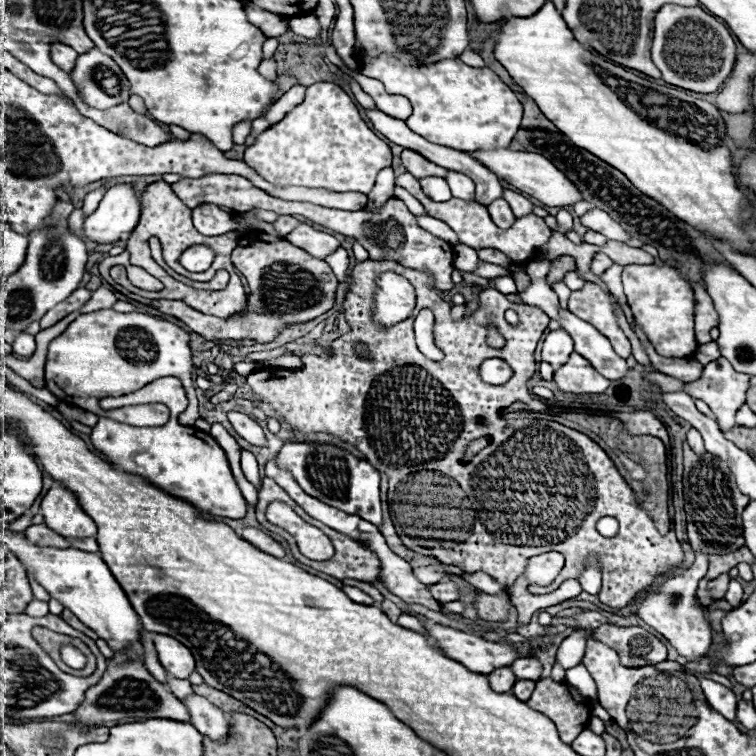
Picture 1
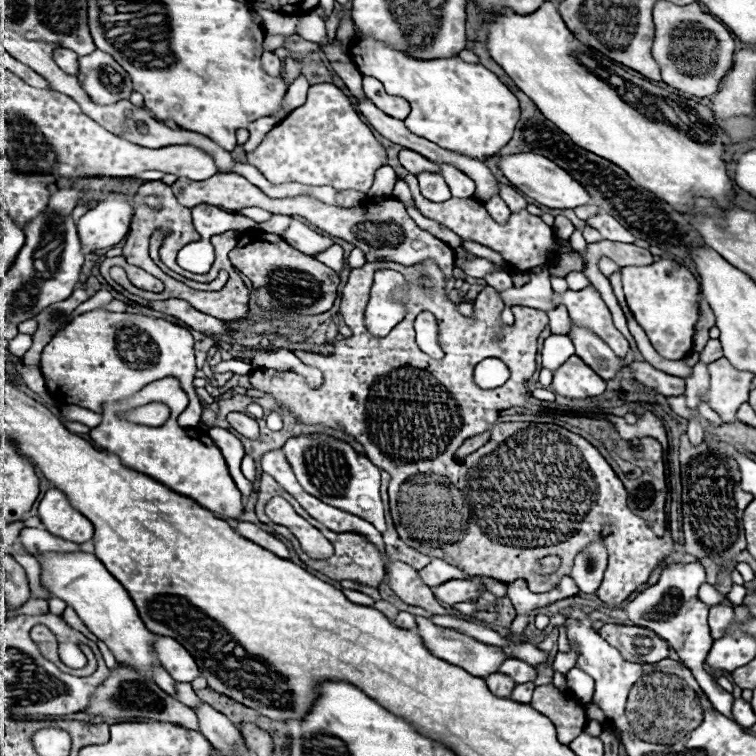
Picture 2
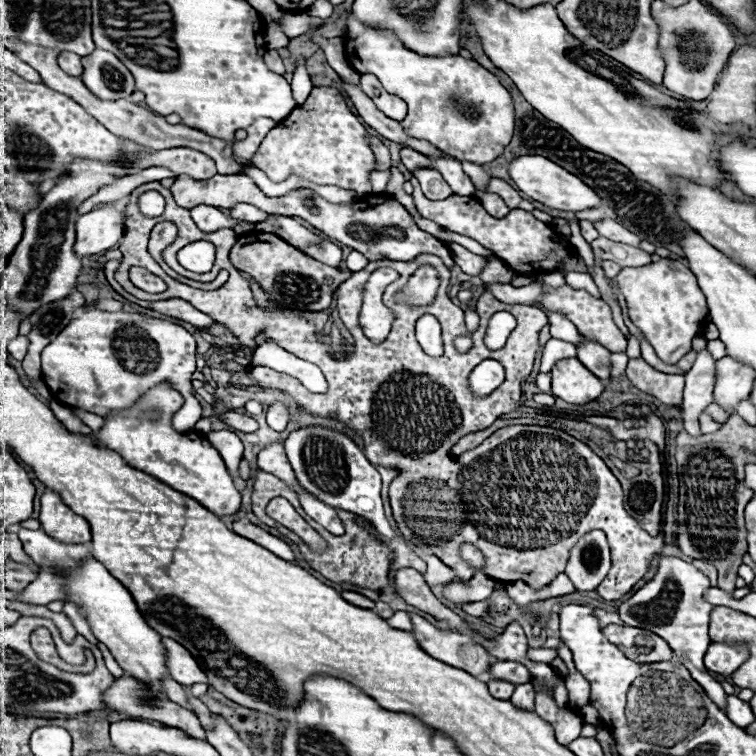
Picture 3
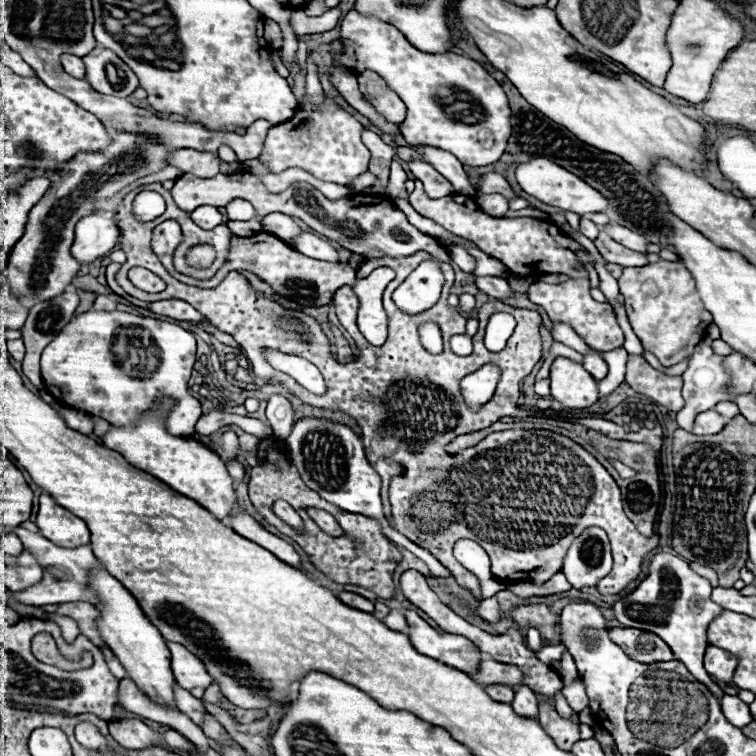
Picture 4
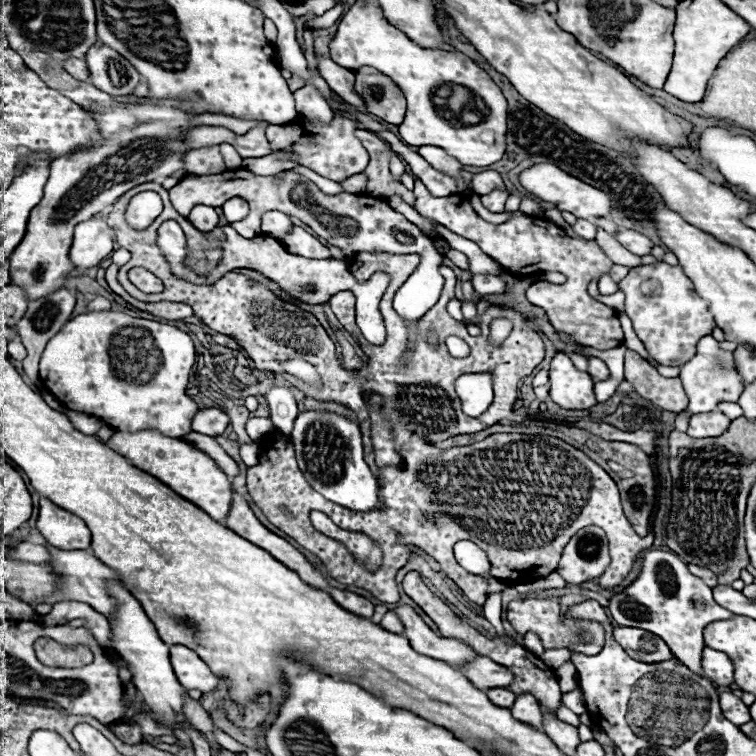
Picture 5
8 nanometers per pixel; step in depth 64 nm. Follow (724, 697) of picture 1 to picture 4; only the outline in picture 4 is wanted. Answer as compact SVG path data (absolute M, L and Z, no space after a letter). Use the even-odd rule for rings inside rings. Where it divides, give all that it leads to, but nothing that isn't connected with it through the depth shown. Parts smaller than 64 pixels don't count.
M660 552L652 556L650 574L646 576L646 580L640 582L640 586L632 594L614 602L612 608L622 626L640 628L658 634L672 648L674 658L678 658L698 682L706 684L708 690L718 700L722 700L724 696L722 688L710 678L710 674L704 670L702 664L704 650L708 646L706 628L722 610L718 604L710 600L710 592L712 592L710 582L700 574L696 574L686 560L682 560L680 556Z

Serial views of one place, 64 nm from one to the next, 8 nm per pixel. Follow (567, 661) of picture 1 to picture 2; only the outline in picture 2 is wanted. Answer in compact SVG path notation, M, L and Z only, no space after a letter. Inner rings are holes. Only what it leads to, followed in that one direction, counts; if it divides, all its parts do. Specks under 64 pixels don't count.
M568 644L570 646L570 652L558 652L556 658L554 658L554 670L566 674L570 668L576 666L576 658L578 658L578 650L574 650L576 644Z

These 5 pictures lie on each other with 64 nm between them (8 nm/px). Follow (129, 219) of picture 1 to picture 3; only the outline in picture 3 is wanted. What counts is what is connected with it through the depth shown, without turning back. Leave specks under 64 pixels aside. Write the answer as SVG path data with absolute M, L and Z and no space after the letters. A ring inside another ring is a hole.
M100 206L76 222L76 254L80 258L106 252L124 236L124 206Z

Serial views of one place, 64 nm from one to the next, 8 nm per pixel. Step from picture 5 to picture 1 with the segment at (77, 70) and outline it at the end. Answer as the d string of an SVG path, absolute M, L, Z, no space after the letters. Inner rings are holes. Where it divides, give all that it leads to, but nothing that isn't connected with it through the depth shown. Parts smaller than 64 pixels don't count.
M62 42L50 44L50 58L52 58L52 62L54 62L56 66L64 68L64 72L72 72L70 68L72 68L72 64L76 62L76 56L78 56L78 52L74 52L72 48L68 48L68 46L62 44Z

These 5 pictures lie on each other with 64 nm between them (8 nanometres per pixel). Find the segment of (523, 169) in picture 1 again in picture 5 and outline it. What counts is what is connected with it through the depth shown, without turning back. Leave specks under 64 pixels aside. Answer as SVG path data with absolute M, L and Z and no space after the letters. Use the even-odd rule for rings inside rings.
M534 164L520 172L520 184L534 196L538 196L544 202L554 204L558 210L570 212L576 218L592 218L592 216L608 216L610 212L610 200L600 192L598 188L592 188L590 184L584 184L582 180L576 180L568 172L560 170L554 164Z

